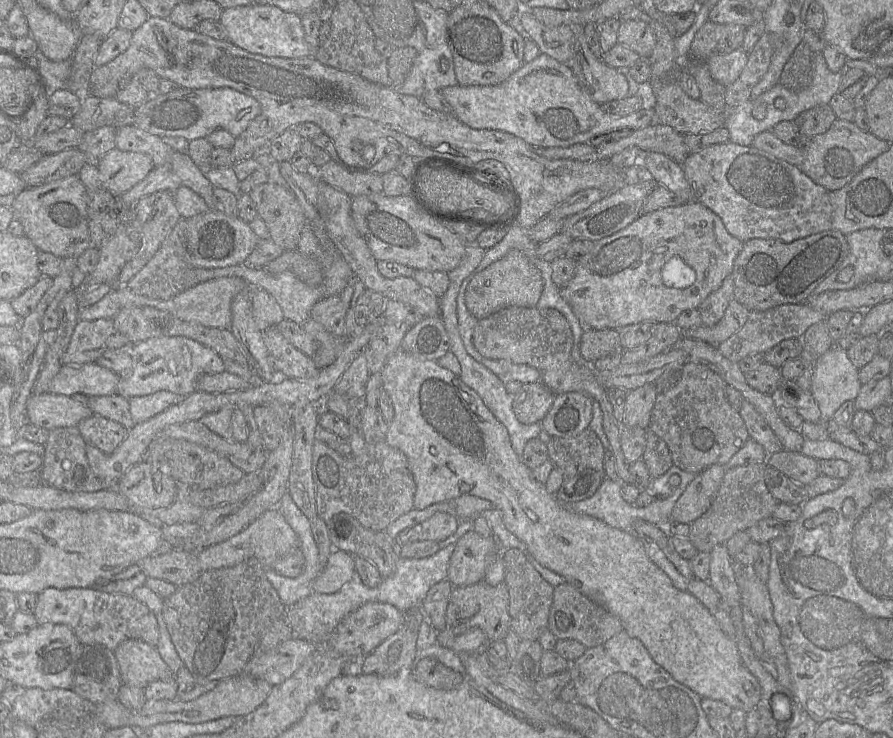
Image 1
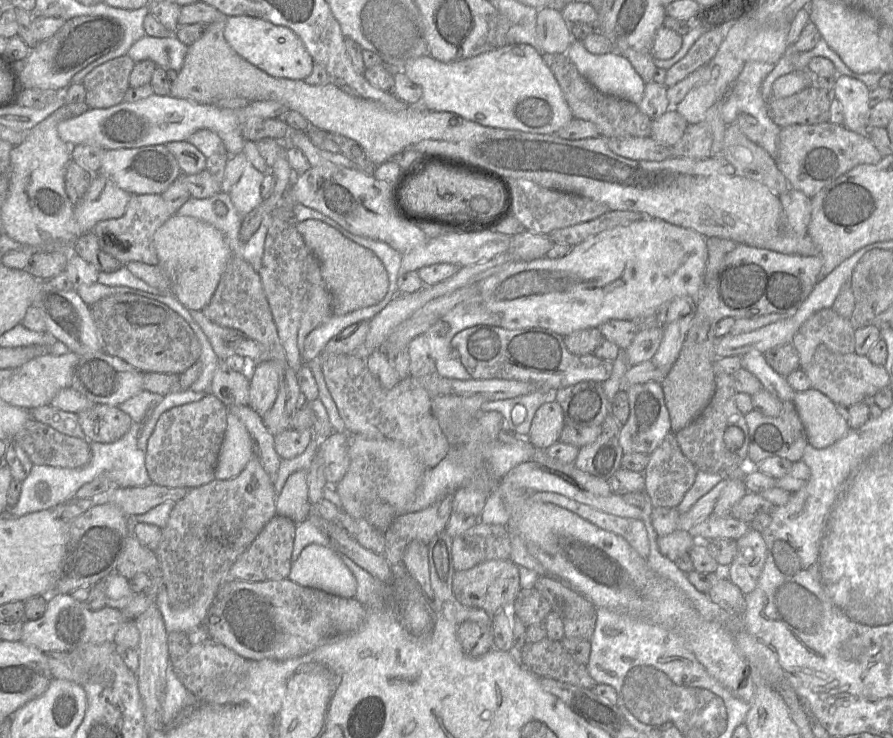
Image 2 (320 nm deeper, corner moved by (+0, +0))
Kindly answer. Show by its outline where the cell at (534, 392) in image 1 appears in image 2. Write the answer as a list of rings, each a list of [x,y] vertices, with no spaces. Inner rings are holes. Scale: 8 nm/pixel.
[[[556,401],[541,405],[533,417],[527,440],[537,449],[559,442],[564,428],[563,411]]]

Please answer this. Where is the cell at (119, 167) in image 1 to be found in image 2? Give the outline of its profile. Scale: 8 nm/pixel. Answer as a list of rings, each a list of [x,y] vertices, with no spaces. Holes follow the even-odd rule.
[[[98,172],[83,200],[74,206],[75,220],[83,233],[91,232],[99,221],[121,217],[130,198],[130,193]]]

